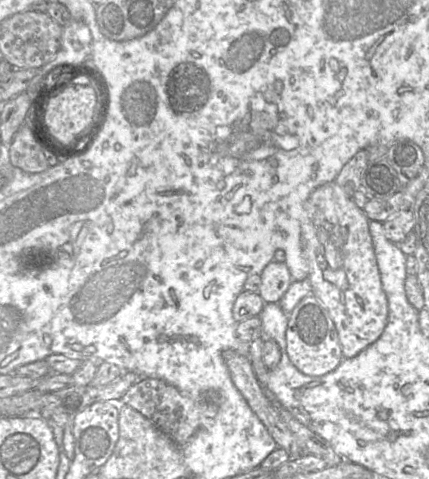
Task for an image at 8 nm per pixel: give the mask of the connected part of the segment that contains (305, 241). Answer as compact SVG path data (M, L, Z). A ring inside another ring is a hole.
M333 180L317 186L301 215L301 239L309 266L312 294L328 309L344 359L357 356L382 335L388 321L388 301L381 284L369 219Z

